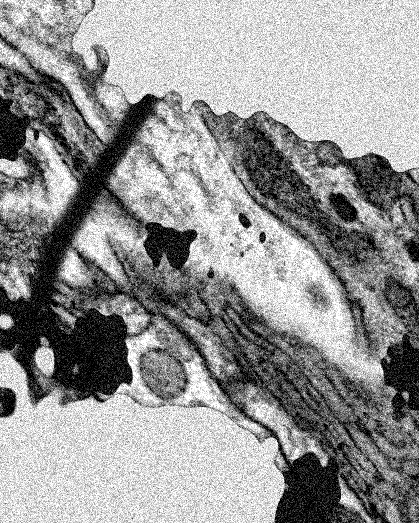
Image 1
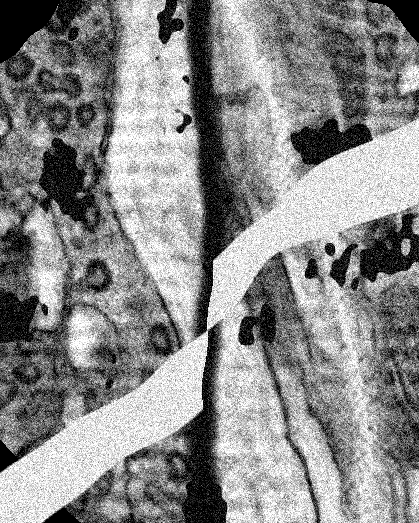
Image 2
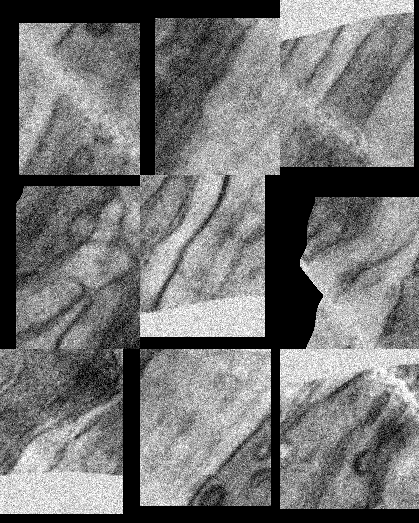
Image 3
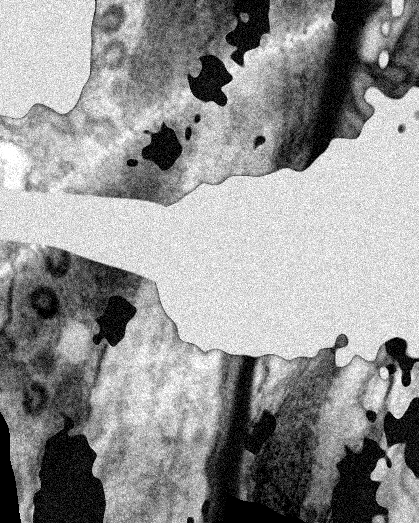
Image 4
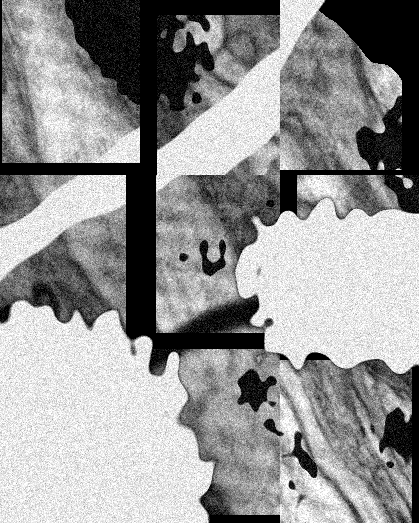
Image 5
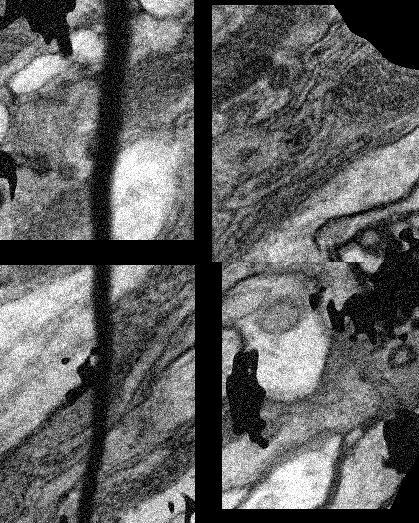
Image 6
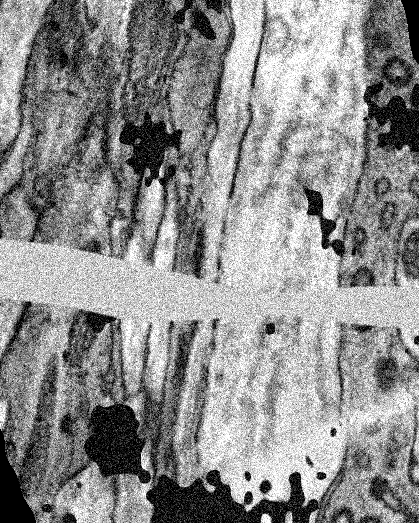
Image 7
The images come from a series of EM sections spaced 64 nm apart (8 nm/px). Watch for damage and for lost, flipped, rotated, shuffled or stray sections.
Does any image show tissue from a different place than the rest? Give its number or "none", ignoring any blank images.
none

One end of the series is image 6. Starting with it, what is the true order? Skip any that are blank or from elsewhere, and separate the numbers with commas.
6, 4, 1, 5, 3, 2, 7

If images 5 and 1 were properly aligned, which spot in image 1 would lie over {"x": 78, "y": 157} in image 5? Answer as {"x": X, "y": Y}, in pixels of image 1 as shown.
{"x": 312, "y": 304}

